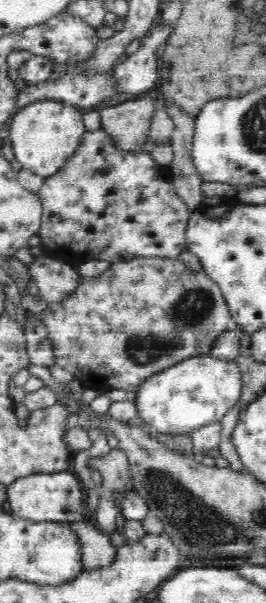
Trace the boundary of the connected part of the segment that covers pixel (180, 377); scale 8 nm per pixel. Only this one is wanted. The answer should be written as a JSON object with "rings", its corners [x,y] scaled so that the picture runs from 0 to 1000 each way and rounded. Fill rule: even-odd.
{"rings":[[[797,592],[695,597],[658,609],[628,610],[579,624],[549,627],[508,655],[515,687],[545,706],[568,706],[605,721],[711,721],[774,703],[827,700],[838,688],[898,667],[910,655],[910,622],[891,604],[857,604]]]}

